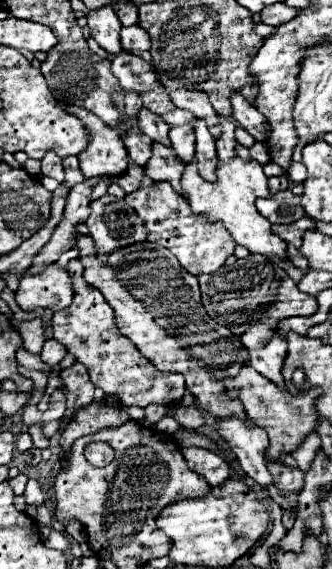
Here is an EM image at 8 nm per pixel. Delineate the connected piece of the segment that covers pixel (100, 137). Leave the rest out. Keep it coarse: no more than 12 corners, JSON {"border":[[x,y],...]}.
{"border":[[82,107],[66,109],[92,137],[82,175],[116,179],[130,165],[122,135]]}

